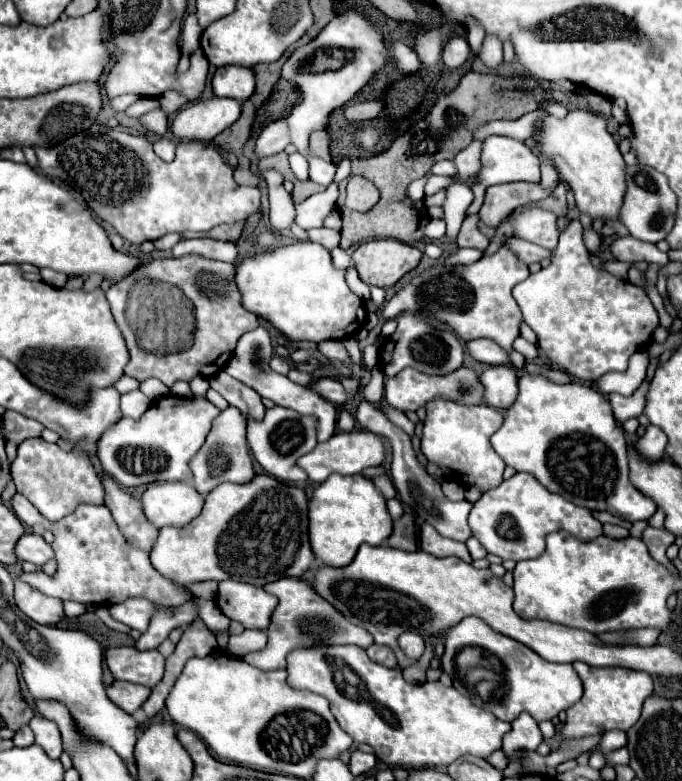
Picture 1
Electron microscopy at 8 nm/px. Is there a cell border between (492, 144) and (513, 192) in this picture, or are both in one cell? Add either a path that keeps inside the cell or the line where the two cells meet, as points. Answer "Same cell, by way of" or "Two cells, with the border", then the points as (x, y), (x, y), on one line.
Two cells, with the border (478, 214), (478, 211), (481, 209), (482, 203), (484, 202), (485, 194), (487, 193), (488, 187), (491, 187), (492, 185), (515, 182), (539, 183)

